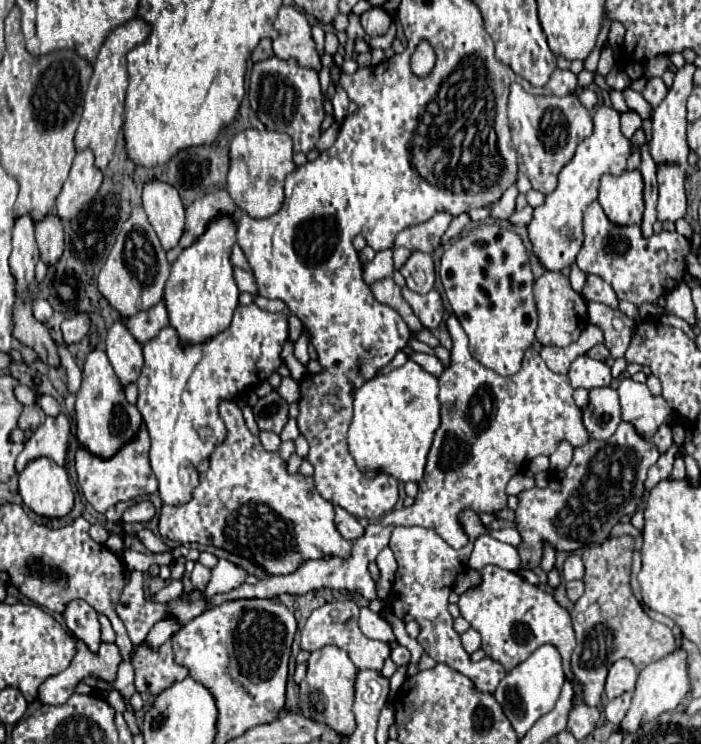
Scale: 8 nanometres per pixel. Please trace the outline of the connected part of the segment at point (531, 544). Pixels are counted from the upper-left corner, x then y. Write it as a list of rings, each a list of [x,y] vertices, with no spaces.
[[[621,421],[617,431],[607,441],[589,441],[587,445],[577,447],[571,465],[565,471],[553,475],[545,489],[533,487],[529,491],[519,493],[521,503],[517,509],[517,529],[523,537],[523,543],[519,545],[523,569],[539,567],[543,539],[547,539],[559,551],[575,551],[591,543],[603,543],[607,535],[611,533],[613,525],[619,523],[621,517],[633,515],[637,507],[643,503],[643,497],[647,493],[643,483],[647,479],[649,467],[655,465],[657,459],[659,459],[659,451],[655,443],[651,443],[649,439],[643,439],[643,435],[639,435],[631,423]]]

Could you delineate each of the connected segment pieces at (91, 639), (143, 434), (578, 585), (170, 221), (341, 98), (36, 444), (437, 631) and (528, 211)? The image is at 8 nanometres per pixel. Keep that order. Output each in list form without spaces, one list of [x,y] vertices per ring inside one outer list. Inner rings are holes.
[[[71,601],[63,613],[67,627],[73,635],[77,635],[89,651],[97,651],[101,645],[101,625],[99,625],[99,613],[83,603],[83,601]]]
[[[141,423],[139,435],[119,451],[119,455],[113,455],[111,459],[95,459],[95,455],[87,455],[83,447],[77,449],[75,461],[77,461],[77,475],[79,475],[79,485],[83,489],[85,499],[93,505],[95,511],[105,513],[109,507],[117,505],[119,501],[131,501],[141,495],[151,495],[157,491],[157,479],[151,471],[149,465],[149,435],[145,425]]]
[[[567,581],[565,587],[567,587],[567,597],[569,597],[573,603],[575,603],[575,601],[583,595],[583,591],[585,591],[583,581]]]
[[[151,177],[143,185],[143,209],[149,217],[149,223],[159,235],[159,241],[165,251],[179,243],[185,223],[185,207],[181,203],[179,191],[169,183]]]
[[[337,87],[337,93],[333,95],[331,103],[333,103],[335,119],[337,119],[337,123],[341,123],[341,121],[345,119],[345,115],[347,115],[347,107],[349,107],[349,99],[347,99],[347,93],[345,93],[341,87]]]
[[[59,413],[57,417],[47,417],[45,423],[33,431],[33,435],[25,443],[25,449],[19,453],[15,465],[17,473],[21,473],[23,467],[37,457],[49,457],[57,465],[65,465],[69,435],[71,423],[65,413]]]
[[[471,509],[461,511],[459,519],[469,535],[469,543],[463,549],[449,547],[435,531],[425,529],[425,527],[395,527],[389,547],[391,547],[399,567],[395,573],[389,601],[391,601],[393,613],[401,621],[413,619],[421,625],[421,633],[419,633],[417,641],[423,645],[423,649],[429,657],[433,657],[437,663],[445,663],[451,669],[467,675],[479,691],[493,693],[507,671],[503,669],[501,663],[493,661],[489,656],[478,662],[471,661],[469,653],[461,645],[459,633],[453,629],[453,617],[447,611],[447,605],[449,605],[447,599],[449,599],[451,587],[453,587],[457,575],[467,569],[467,561],[473,551],[475,539],[483,533],[489,533],[489,529],[481,523],[479,515]]]
[[[525,207],[525,209],[521,209],[521,211],[517,211],[517,213],[513,213],[511,217],[509,217],[509,221],[511,223],[515,223],[515,225],[527,225],[529,221],[531,221],[531,215],[533,215],[533,207]]]

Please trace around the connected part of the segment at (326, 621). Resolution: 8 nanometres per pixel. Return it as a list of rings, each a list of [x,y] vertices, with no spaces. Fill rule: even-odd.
[[[335,601],[331,603],[325,603],[323,607],[315,609],[311,613],[311,617],[307,619],[303,631],[301,631],[301,647],[307,649],[307,651],[315,651],[315,649],[321,649],[325,645],[337,645],[339,649],[347,651],[347,655],[351,657],[351,661],[355,663],[357,669],[381,669],[385,659],[389,657],[389,645],[383,643],[383,641],[375,641],[375,639],[369,639],[365,637],[361,631],[359,631],[359,623],[357,623],[357,615],[351,615],[347,613],[347,619],[345,621],[337,621],[333,619],[333,609],[337,613],[337,605]]]

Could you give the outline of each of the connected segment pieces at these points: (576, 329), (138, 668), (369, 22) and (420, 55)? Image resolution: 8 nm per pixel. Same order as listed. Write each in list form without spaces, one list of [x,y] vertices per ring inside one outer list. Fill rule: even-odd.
[[[545,271],[535,281],[535,299],[537,299],[537,311],[539,311],[537,341],[541,345],[557,345],[557,347],[567,347],[575,343],[581,331],[587,327],[589,315],[587,315],[587,301],[581,297],[581,293],[571,289],[569,279],[559,271]]]
[[[167,641],[159,651],[141,645],[131,653],[131,663],[135,667],[135,687],[139,693],[149,691],[151,695],[157,695],[175,681],[187,677],[187,669],[175,663],[171,641]]]
[[[373,7],[373,9],[369,9],[369,11],[365,11],[361,15],[361,25],[363,25],[363,29],[365,29],[365,33],[369,37],[385,35],[389,25],[391,25],[391,21],[393,21],[391,15],[387,11],[379,9],[379,7]]]
[[[423,39],[419,41],[415,53],[411,55],[411,71],[417,77],[427,77],[435,67],[435,51],[433,47]]]

